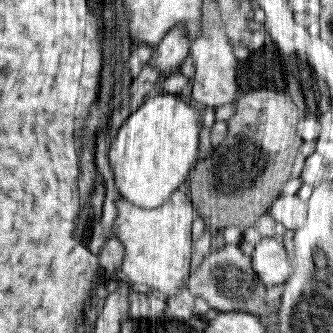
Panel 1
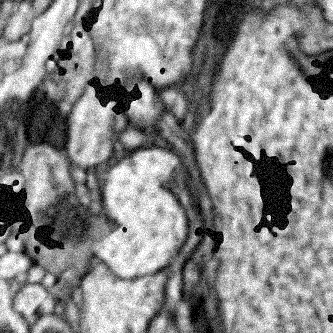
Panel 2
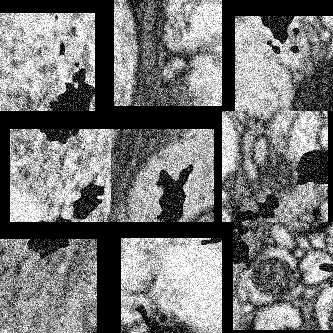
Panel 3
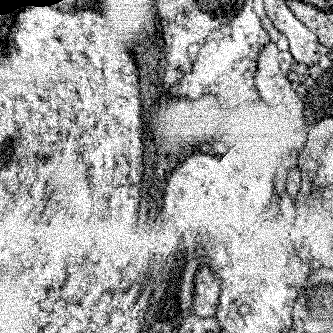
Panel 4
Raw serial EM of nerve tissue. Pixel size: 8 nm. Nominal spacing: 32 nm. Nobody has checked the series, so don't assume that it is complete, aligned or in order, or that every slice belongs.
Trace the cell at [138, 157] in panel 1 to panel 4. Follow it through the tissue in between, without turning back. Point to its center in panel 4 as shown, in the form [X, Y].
[225, 178]

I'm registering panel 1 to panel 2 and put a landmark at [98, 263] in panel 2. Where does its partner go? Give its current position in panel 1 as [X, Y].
[179, 190]

